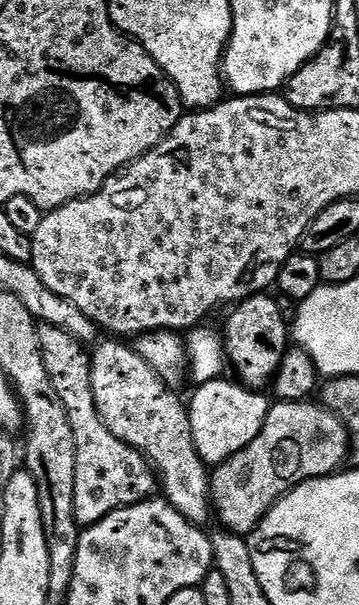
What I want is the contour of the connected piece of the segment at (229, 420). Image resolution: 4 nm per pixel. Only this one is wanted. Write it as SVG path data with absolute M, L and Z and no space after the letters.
M220 378L200 384L189 401L189 420L196 451L206 466L214 467L245 448L263 429L271 406L262 392L234 380Z

